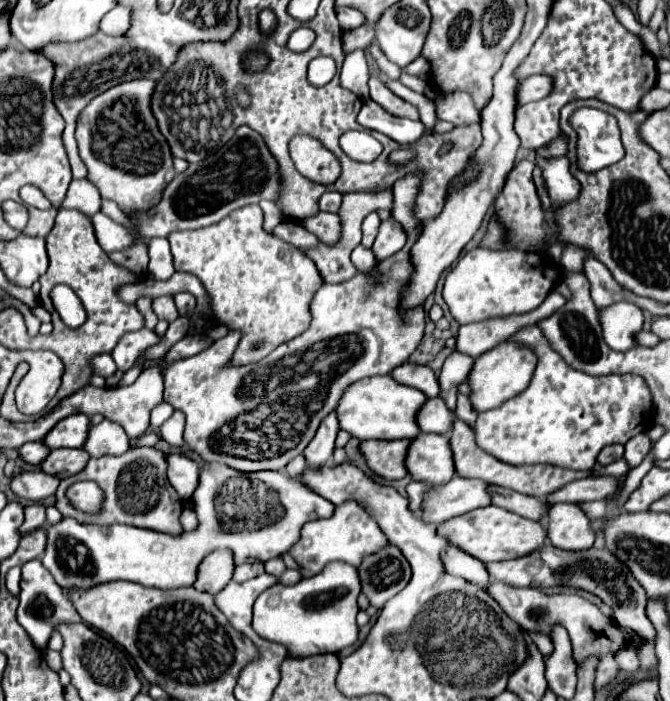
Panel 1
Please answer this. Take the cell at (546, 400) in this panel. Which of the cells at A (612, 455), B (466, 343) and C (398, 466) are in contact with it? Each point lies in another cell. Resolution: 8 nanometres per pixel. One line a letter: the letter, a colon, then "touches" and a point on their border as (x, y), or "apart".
A: touches (605, 446)
B: touches (520, 328)
C: apart

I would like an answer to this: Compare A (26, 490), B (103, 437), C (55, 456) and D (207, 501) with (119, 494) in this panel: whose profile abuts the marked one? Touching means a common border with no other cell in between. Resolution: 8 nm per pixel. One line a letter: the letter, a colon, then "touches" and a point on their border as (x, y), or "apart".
A: touches (57, 488)
B: touches (110, 455)
C: touches (77, 472)
D: touches (122, 523)

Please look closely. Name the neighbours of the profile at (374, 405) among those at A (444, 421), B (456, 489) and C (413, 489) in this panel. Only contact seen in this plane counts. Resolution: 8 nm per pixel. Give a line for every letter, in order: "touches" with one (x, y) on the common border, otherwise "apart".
A: touches (416, 413)
B: apart
C: apart

